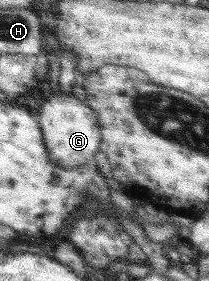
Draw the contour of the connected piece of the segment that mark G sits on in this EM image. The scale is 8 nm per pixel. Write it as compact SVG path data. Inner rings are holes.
M57 90L41 104L36 117L43 134L45 150L59 168L83 166L99 155L102 138L97 124L97 112L86 101L79 100L72 93Z

